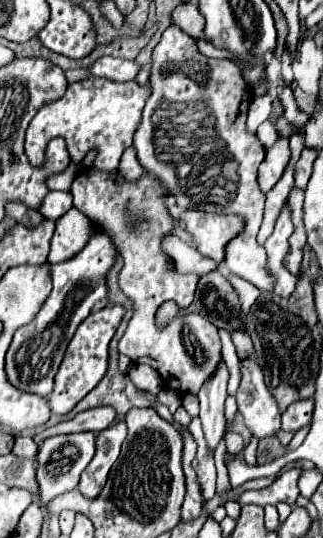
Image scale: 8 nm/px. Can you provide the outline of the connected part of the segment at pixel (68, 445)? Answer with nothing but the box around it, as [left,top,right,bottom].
[36,432,94,506]

